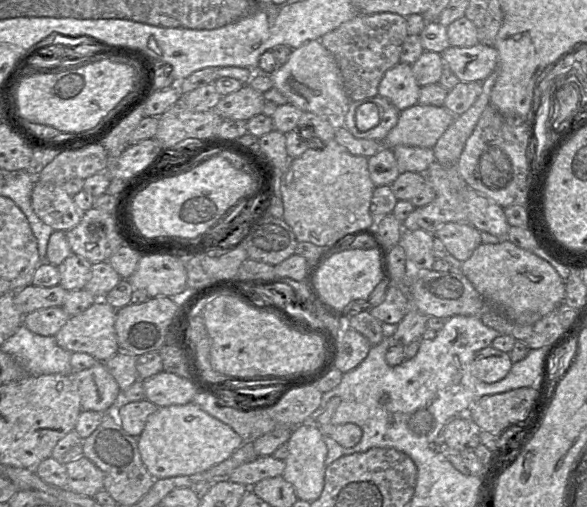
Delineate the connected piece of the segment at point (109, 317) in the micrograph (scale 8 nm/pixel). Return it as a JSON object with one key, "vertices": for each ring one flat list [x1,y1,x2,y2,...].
{"vertices":[[103,299,70,316,55,335,57,344,74,353,83,352,105,362,120,351,115,331,116,309]]}

